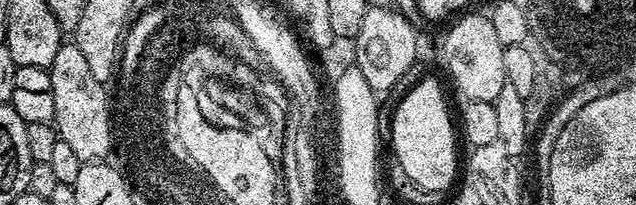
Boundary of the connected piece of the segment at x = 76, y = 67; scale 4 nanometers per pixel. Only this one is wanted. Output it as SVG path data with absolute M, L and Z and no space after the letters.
M62 42L59 53L55 53L55 61L47 70L51 77L51 89L55 97L53 123L60 142L71 145L75 155L82 161L104 160L108 156L105 154L109 150L112 152L115 147L111 111L87 109L85 105L79 107L79 103L75 103L75 81L77 85L93 85L96 80L94 74L91 73L90 66L87 65L87 60L83 57L83 49L79 49L76 42Z

